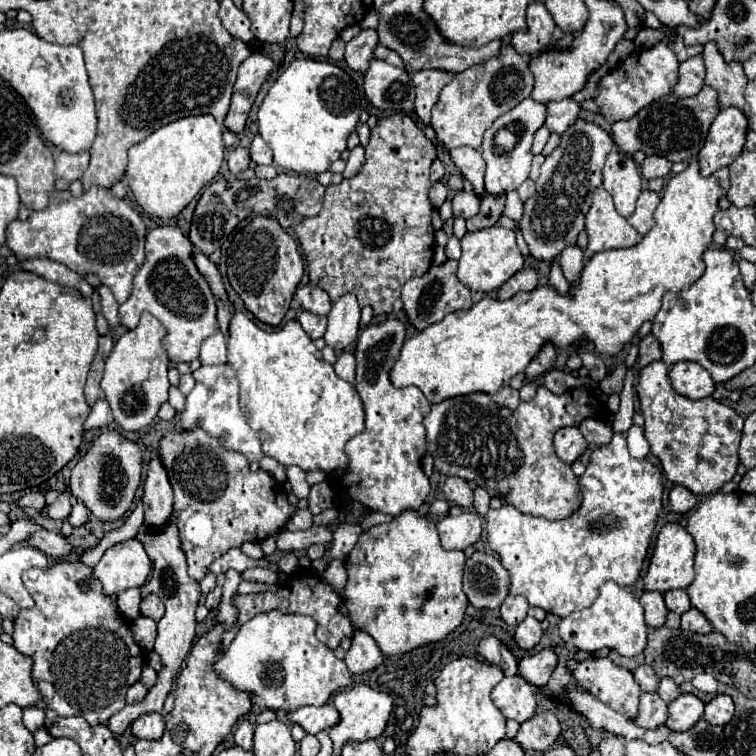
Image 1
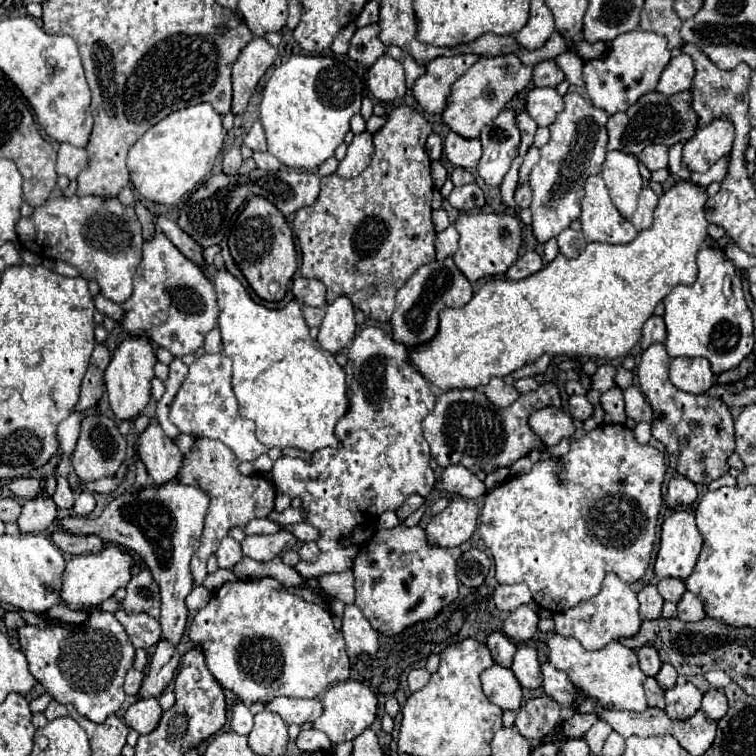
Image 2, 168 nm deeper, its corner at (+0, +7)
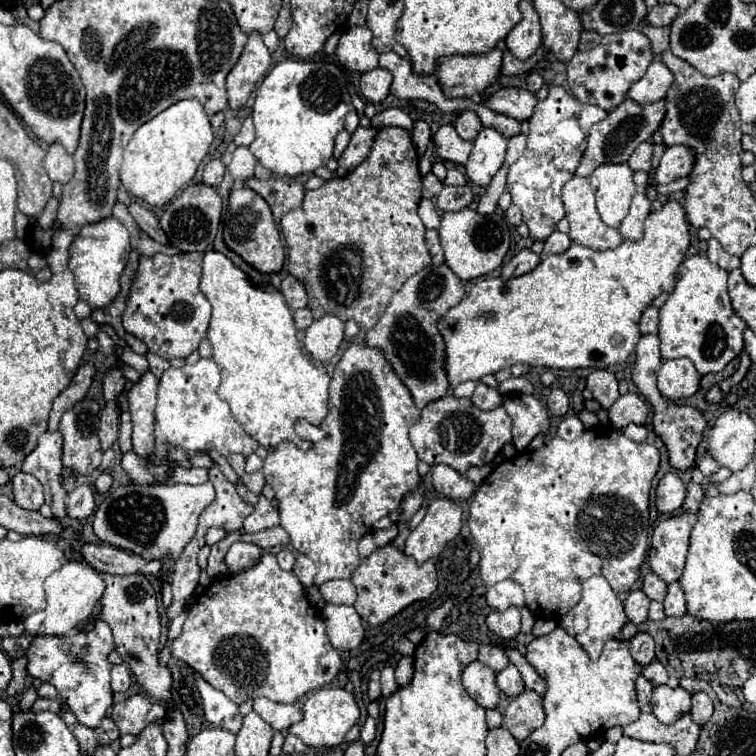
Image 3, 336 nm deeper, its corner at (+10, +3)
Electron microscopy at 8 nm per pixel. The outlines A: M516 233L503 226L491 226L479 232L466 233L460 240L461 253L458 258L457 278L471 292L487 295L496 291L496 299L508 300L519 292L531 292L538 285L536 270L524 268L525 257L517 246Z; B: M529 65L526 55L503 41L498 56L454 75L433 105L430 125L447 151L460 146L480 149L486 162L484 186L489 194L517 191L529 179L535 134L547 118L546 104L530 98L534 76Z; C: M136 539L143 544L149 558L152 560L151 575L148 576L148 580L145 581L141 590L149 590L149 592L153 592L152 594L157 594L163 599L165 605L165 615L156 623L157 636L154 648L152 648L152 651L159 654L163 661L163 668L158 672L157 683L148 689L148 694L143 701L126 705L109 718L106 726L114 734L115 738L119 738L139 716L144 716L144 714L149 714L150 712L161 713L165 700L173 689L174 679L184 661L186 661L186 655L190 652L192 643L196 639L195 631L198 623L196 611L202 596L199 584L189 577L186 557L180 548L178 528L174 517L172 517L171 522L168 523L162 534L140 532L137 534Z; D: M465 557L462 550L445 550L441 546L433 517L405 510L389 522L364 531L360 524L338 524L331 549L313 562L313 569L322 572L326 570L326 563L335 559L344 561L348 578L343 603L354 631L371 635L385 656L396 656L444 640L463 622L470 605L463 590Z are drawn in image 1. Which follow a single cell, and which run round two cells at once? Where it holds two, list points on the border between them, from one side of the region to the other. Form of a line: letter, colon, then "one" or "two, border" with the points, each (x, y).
A: two, border (523, 269), (519, 269), (514, 273), (496, 291)
B: two, border (529, 97), (525, 97), (502, 113), (490, 125), (483, 133), (480, 148)
C: one
D: two, border (363, 531), (353, 546), (344, 560)

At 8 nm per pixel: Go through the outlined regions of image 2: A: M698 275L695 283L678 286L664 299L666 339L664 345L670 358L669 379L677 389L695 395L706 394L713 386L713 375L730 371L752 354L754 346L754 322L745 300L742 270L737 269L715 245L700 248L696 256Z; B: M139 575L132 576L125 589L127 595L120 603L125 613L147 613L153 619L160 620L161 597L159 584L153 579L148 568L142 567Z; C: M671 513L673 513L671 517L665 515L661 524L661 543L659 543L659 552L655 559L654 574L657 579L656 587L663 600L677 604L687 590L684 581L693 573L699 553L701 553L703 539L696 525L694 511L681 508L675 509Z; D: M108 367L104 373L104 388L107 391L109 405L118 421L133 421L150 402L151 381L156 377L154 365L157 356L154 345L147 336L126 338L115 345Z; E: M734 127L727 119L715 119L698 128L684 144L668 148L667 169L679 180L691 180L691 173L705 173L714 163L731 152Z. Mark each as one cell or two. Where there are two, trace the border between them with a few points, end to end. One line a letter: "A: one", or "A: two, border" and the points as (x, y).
A: two, border (670, 358), (675, 356), (703, 356), (714, 373)
B: one
C: two, border (657, 580), (665, 577), (675, 577), (683, 582)
D: one
E: two, border (683, 144), (681, 160), (691, 172)

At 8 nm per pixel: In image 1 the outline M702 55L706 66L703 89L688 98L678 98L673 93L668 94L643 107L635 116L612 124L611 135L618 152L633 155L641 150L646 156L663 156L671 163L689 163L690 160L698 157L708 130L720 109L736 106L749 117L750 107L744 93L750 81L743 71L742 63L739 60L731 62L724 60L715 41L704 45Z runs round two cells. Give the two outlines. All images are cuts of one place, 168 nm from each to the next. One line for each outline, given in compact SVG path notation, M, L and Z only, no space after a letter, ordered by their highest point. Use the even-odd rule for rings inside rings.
M715 41L704 45L702 55L706 66L705 85L716 90L720 109L736 106L749 117L750 107L744 93L750 81L743 71L742 63L739 60L724 60Z
M703 85L703 89L688 98L678 98L668 94L643 107L640 112L627 120L612 124L612 139L620 153L635 154L639 150L646 156L657 155L667 158L671 163L690 162L696 159L704 146L711 124L720 112L716 90Z

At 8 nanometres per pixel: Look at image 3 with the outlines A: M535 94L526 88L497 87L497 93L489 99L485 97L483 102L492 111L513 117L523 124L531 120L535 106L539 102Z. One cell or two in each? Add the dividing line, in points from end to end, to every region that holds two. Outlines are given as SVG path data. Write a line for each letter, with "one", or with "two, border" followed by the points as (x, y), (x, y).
A: one

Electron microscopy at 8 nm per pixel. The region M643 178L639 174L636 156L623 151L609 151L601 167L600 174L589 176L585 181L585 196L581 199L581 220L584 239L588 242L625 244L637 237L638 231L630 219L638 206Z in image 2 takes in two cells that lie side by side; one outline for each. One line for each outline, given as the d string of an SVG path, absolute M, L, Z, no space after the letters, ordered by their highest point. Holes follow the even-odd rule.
M609 151L600 171L601 178L617 211L630 220L638 206L638 197L644 184L639 174L636 156L623 151Z
M601 175L585 181L585 196L581 199L581 220L584 239L588 242L625 244L637 237L638 231L617 211Z

